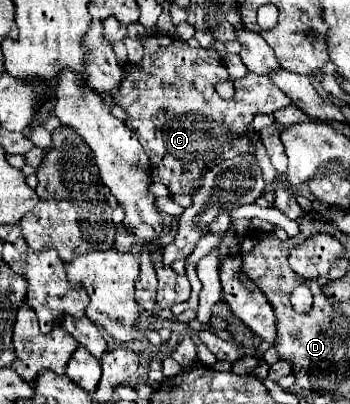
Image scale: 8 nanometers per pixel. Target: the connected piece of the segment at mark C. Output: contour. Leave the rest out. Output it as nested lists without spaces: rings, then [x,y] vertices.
[[[160,33],[142,37],[140,41],[144,47],[142,61],[122,65],[122,81],[120,87],[112,91],[112,97],[122,109],[128,111],[126,123],[138,135],[144,151],[148,151],[152,181],[164,183],[170,189],[170,193],[190,195],[200,185],[200,177],[212,159],[222,159],[222,157],[228,159],[242,153],[252,153],[252,147],[248,145],[246,139],[246,131],[250,129],[252,117],[256,113],[274,113],[292,103],[268,77],[252,75],[252,73],[234,81],[236,93],[232,99],[222,99],[214,91],[214,87],[220,81],[228,79],[228,71],[222,63],[222,57],[216,51],[202,47],[196,49],[190,47],[186,41]]]

